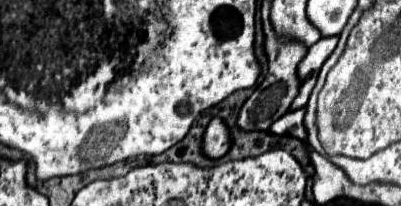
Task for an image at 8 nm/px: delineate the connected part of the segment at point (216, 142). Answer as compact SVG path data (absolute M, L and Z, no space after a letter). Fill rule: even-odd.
M213 118L203 136L203 152L211 158L221 158L231 148L231 130L227 128L225 120Z

